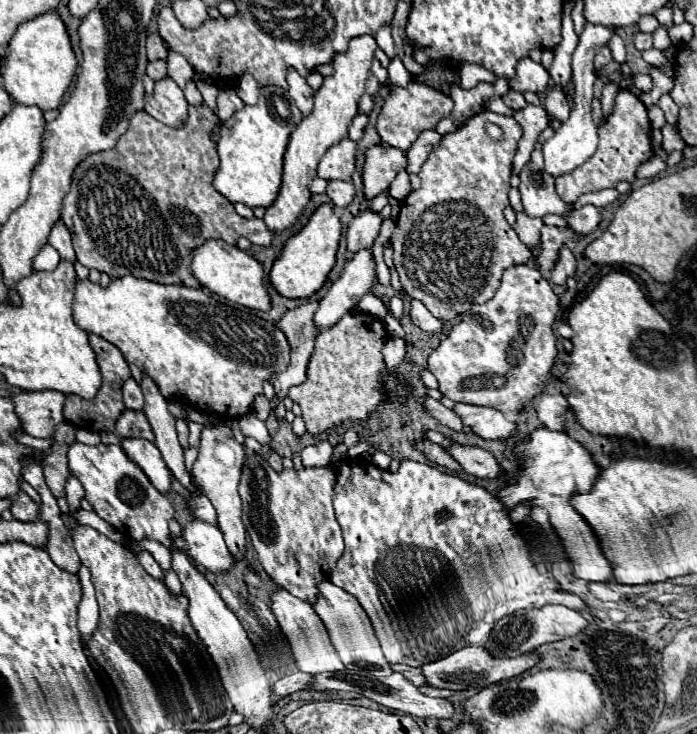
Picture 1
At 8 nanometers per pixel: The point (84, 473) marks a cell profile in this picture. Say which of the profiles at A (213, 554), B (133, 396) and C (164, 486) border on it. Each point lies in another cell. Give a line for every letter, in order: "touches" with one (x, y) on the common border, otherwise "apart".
A: touches (173, 543)
B: apart
C: touches (142, 470)

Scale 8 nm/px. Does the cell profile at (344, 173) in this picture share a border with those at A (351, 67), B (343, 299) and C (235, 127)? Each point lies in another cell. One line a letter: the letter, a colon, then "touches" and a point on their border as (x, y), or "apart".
A: touches (325, 152)
B: apart
C: apart

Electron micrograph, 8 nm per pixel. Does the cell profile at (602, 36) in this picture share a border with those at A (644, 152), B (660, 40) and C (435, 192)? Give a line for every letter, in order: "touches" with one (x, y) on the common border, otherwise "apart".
A: touches (587, 160)
B: apart
C: apart

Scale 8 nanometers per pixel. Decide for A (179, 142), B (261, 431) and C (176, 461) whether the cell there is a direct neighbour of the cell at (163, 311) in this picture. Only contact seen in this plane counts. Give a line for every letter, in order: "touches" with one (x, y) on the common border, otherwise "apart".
A: touches (156, 282)
B: touches (242, 415)
C: touches (156, 386)

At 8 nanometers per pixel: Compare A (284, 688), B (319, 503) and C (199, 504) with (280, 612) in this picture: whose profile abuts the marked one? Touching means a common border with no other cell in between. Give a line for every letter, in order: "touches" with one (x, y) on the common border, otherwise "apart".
A: touches (306, 672)
B: touches (294, 595)
C: apart

